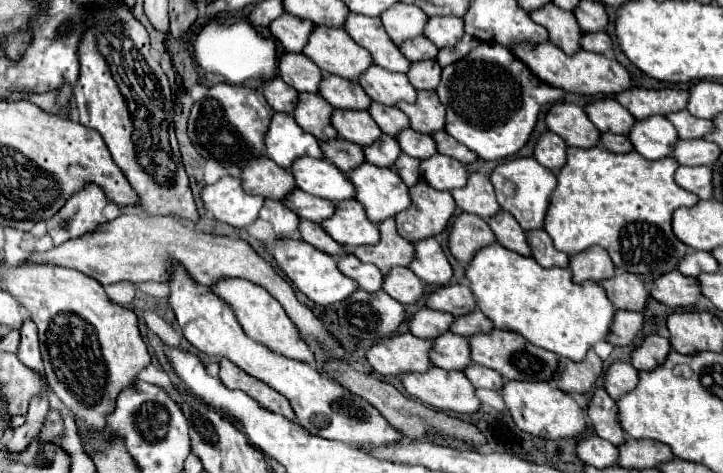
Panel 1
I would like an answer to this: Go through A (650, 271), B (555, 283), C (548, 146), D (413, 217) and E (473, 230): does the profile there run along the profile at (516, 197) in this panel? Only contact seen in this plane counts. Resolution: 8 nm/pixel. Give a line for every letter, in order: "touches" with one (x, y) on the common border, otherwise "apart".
A: touches (550, 199)
B: apart
C: touches (543, 165)
D: apart
E: apart

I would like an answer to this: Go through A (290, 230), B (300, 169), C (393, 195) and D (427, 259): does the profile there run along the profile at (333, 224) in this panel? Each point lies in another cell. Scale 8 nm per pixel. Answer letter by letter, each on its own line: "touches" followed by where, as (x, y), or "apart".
A: apart
B: touches (345, 199)
C: touches (366, 212)
D: apart

